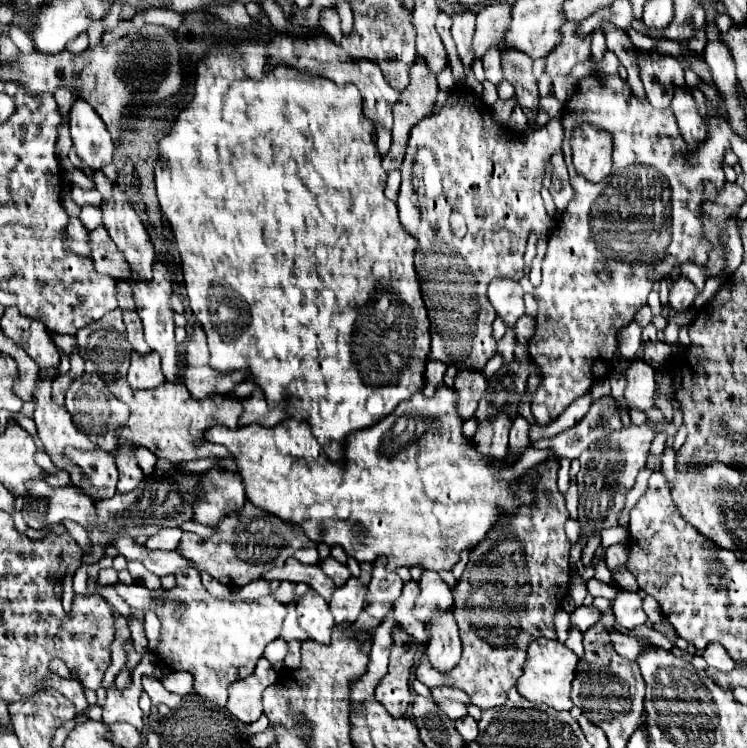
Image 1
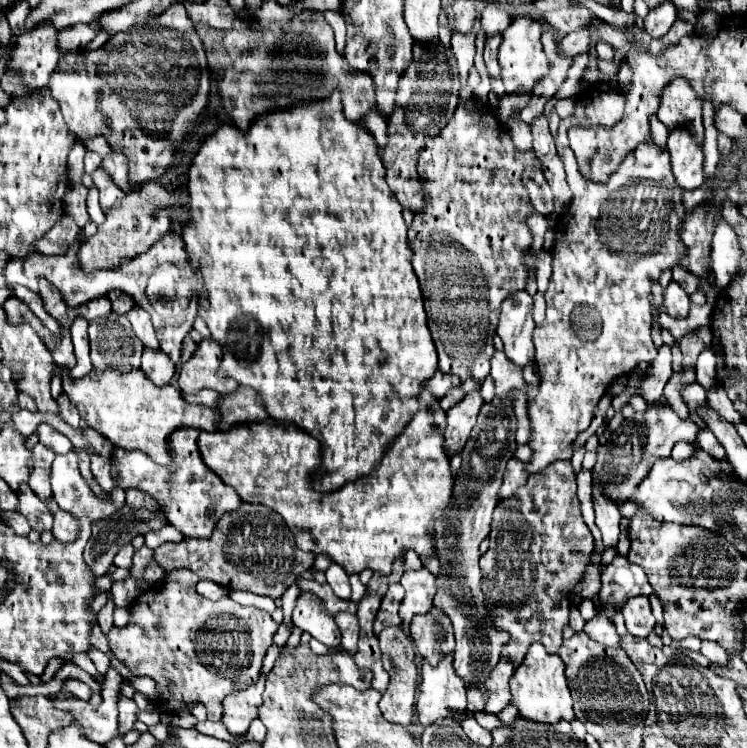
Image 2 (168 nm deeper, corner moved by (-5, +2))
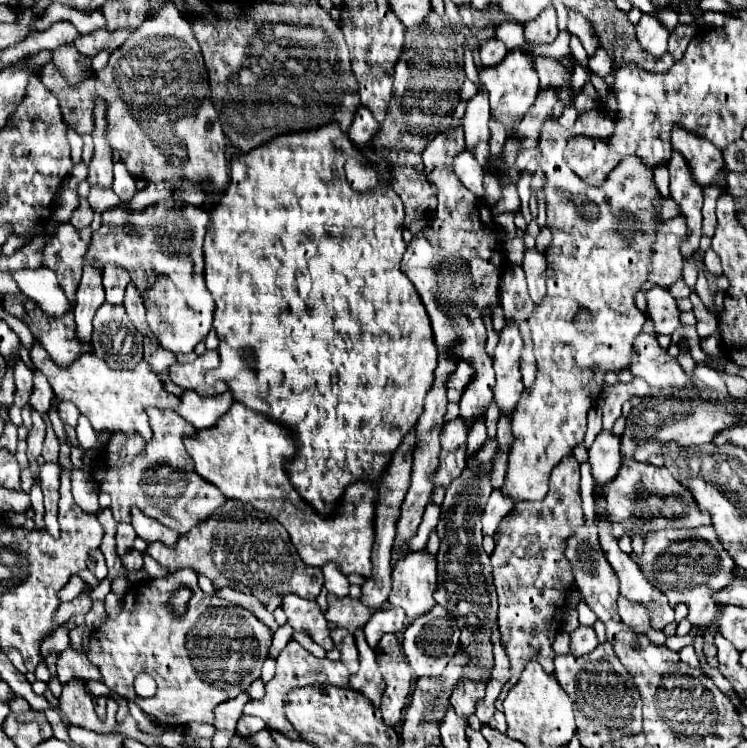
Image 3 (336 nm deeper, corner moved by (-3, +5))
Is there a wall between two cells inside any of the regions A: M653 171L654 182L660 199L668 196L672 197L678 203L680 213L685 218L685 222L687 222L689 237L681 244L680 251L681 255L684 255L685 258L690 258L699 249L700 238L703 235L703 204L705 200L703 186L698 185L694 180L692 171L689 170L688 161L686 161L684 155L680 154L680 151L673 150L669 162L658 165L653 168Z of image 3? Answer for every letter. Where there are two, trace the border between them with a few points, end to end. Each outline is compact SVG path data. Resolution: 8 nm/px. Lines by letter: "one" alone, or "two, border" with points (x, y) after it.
A: two, border (667, 163), (668, 179), (669, 195)

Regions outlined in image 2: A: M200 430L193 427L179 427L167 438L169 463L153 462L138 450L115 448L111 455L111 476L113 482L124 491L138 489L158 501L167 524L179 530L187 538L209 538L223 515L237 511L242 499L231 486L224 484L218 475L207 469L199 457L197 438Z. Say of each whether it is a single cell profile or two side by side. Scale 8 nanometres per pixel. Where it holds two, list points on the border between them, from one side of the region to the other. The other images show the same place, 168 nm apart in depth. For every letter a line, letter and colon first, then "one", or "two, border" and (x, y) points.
A: one

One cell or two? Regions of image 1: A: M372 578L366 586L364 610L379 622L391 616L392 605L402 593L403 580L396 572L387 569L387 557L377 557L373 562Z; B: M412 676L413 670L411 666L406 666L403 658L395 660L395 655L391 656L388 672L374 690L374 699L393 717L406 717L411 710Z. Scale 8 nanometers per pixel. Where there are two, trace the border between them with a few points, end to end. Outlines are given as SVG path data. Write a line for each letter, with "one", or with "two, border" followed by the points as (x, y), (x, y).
A: one
B: one

